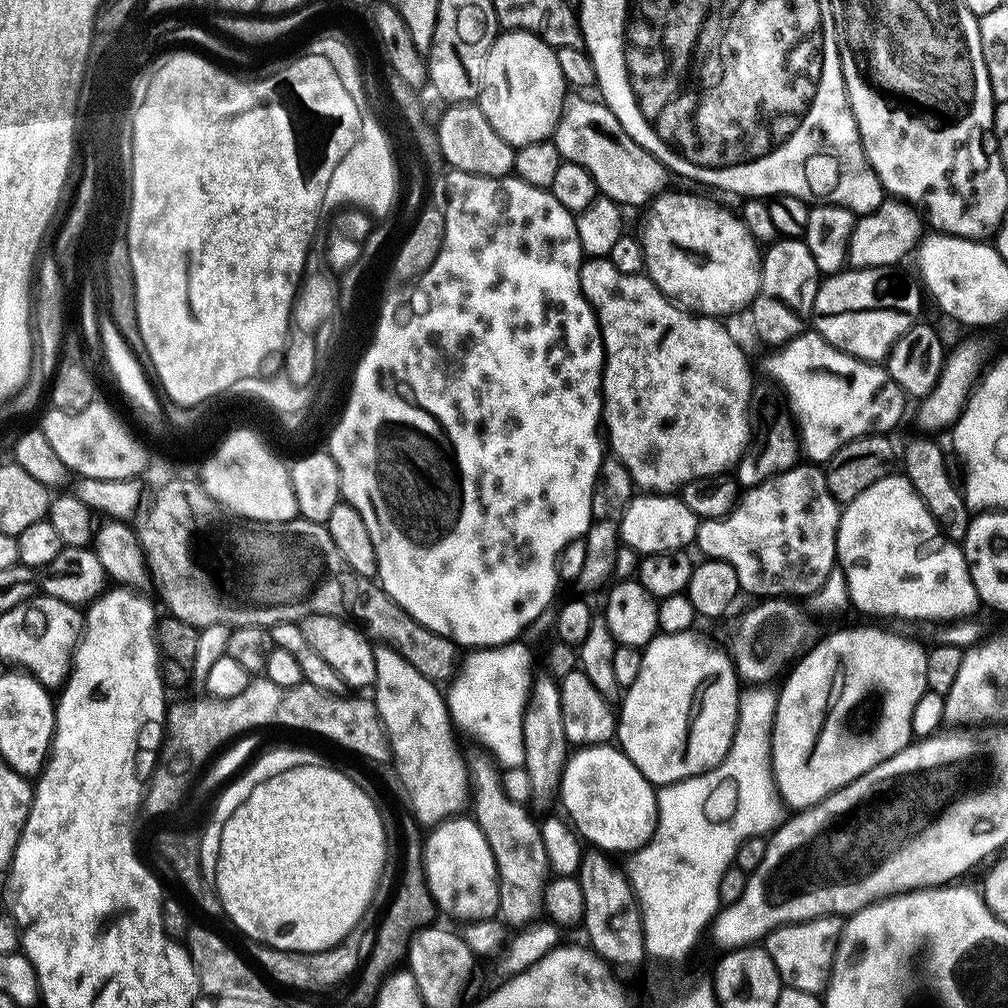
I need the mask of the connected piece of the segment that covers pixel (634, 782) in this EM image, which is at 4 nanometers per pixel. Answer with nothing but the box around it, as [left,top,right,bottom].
[558,746,658,854]

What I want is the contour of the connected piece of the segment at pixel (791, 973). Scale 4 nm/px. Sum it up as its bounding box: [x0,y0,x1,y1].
[762,916,842,994]

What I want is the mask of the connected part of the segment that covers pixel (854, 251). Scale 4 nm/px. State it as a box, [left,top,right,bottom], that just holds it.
[847,198,926,268]

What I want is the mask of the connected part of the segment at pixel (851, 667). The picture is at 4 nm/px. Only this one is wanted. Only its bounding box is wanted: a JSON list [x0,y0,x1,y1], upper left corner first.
[772,628,928,810]

